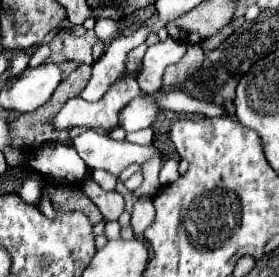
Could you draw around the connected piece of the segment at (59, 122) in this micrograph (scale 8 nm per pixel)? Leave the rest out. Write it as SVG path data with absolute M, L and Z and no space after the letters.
M129 75L121 81L113 83L111 89L95 103L87 103L81 97L75 97L65 103L65 107L53 119L55 129L67 127L91 127L91 129L105 129L111 131L117 127L121 109L137 95L145 95L137 81Z

